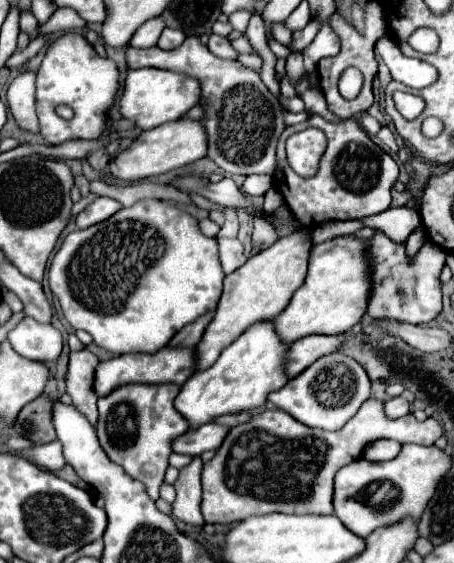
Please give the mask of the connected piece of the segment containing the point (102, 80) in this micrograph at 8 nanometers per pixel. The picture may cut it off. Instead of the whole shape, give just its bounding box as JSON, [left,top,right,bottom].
[36,34,120,144]

